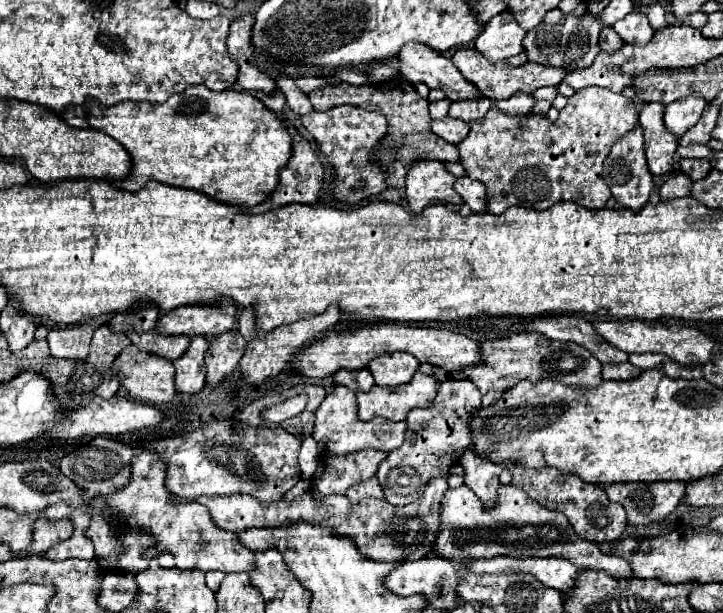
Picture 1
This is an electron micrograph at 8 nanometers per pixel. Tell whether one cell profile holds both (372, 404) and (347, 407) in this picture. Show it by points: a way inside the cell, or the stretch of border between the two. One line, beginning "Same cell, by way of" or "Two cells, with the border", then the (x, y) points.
Two cells, with the border (356, 393), (358, 415), (362, 421), (371, 421), (373, 418), (376, 417), (383, 417), (384, 419), (393, 422), (406, 421)

